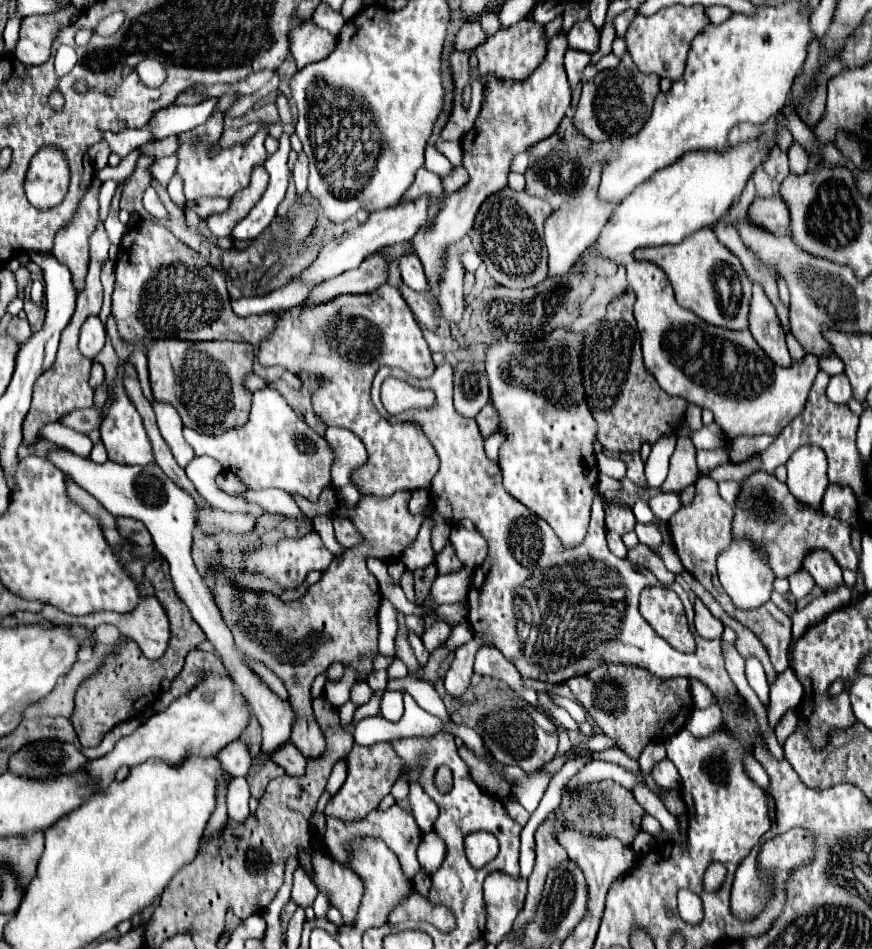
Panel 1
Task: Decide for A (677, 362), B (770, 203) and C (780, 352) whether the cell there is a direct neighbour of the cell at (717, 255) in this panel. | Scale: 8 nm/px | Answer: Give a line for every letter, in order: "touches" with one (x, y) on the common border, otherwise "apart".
A: touches (681, 304)
B: apart
C: touches (749, 305)

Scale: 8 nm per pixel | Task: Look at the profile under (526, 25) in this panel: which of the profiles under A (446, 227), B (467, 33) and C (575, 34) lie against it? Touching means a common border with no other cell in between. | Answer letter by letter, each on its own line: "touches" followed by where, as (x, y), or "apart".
A: touches (527, 77)
B: touches (481, 44)
C: apart

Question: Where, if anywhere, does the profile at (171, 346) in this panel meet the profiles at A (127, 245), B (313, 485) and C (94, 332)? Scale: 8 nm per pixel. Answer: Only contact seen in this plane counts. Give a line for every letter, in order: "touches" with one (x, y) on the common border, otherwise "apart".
A: touches (202, 341)
B: touches (229, 429)
C: apart

